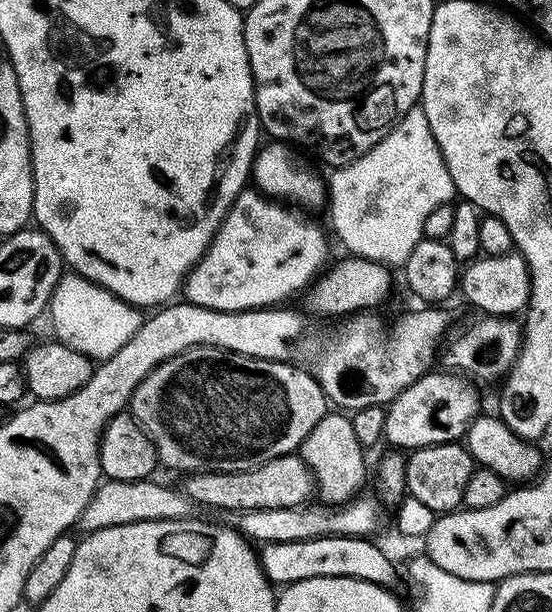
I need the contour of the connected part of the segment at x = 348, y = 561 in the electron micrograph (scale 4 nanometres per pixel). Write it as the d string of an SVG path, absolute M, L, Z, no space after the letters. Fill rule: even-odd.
M312 537L306 541L278 541L266 544L260 550L261 566L265 568L265 576L274 586L284 587L302 581L303 579L315 579L316 577L358 577L360 581L370 581L376 585L392 586L392 581L397 577L397 569L385 558L385 553L377 545L372 545L372 540L364 537Z

